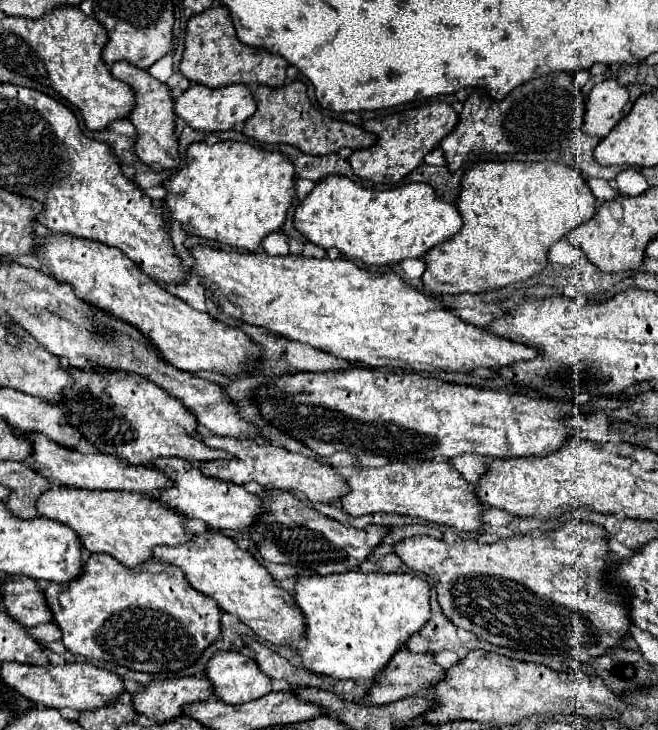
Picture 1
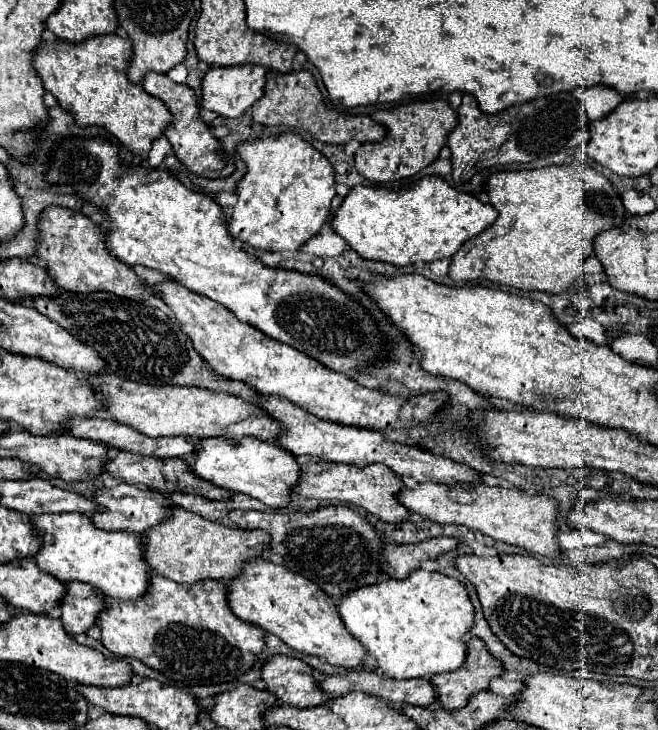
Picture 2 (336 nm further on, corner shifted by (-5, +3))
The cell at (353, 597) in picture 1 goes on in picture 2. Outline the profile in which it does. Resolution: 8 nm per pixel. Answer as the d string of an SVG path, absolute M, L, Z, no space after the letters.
M423 569L413 571L407 579L397 581L379 581L377 585L369 585L359 589L357 593L349 593L349 597L341 597L339 615L345 627L361 641L371 657L379 661L379 671L395 677L395 679L411 679L423 677L431 679L437 673L459 669L467 657L467 643L461 641L473 627L475 607L469 599L469 593L463 583L443 573L429 573Z

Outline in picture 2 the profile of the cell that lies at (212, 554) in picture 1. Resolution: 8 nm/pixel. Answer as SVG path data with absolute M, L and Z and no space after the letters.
M269 559L249 561L241 575L229 583L229 605L239 619L253 623L267 633L275 633L299 653L315 655L345 669L357 669L363 665L367 651L345 629L337 611L337 601L313 581L289 571L287 567L275 565Z

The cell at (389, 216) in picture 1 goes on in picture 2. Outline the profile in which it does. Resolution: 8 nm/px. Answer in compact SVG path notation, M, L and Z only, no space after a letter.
M429 175L421 177L413 187L399 191L387 187L353 187L335 211L331 227L363 259L405 267L415 261L429 263L453 257L467 239L493 225L497 215L497 209L489 203L481 203L469 193L459 193L445 179Z

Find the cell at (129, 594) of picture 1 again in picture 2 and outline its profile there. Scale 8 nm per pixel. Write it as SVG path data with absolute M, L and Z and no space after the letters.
M161 575L151 577L151 587L145 597L137 601L111 601L99 615L97 625L103 633L103 645L117 657L133 657L163 673L169 681L195 687L195 685L219 685L237 681L241 675L253 669L257 655L265 649L265 631L257 625L245 623L233 615L227 603L227 585L223 581L199 581L193 585L175 583Z

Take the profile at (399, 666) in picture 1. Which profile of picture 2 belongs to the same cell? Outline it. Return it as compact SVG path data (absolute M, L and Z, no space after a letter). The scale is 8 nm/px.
M471 637L465 667L451 673L439 673L431 679L431 683L435 689L439 689L439 703L445 709L461 709L467 705L469 697L485 691L489 681L503 675L503 671L503 663L487 651L485 641Z

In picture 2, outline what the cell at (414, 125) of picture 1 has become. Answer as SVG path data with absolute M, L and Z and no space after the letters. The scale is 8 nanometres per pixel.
M441 99L415 101L415 103L407 103L407 105L397 105L397 107L391 107L391 109L379 109L371 117L379 125L383 125L387 129L387 135L379 143L363 143L357 149L357 153L355 153L355 169L357 169L359 175L363 175L365 179L375 181L375 183L399 181L399 179L411 177L411 175L419 173L421 169L425 169L429 163L433 163L439 157L439 151L445 147L451 129L457 125L457 113L451 109L451 105L447 101L441 101Z

